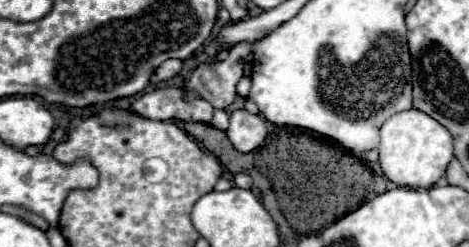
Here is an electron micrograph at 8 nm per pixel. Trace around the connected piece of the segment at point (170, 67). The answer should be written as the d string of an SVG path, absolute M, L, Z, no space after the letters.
M166 59L160 67L156 67L156 71L152 73L152 79L150 79L150 81L152 81L154 85L158 85L158 83L174 77L174 75L180 71L180 67L182 67L182 61L180 61L180 59Z

